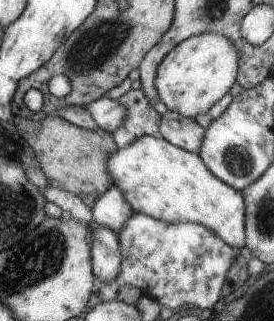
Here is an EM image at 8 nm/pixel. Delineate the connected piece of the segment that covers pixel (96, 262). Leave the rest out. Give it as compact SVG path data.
M93 221L86 224L90 228L90 263L96 285L109 283L120 270L121 255L116 234L107 227L99 226Z

